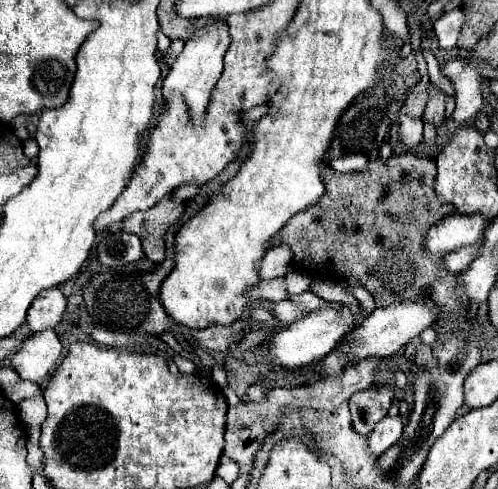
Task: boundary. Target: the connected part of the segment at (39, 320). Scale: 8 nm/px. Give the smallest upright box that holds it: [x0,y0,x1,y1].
[26,288,66,332]

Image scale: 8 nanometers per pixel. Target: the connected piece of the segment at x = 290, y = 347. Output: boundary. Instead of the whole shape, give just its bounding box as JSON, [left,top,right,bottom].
[270,306,354,370]

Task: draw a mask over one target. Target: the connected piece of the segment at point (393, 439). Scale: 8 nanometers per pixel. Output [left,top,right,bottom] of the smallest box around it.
[368,416,404,456]

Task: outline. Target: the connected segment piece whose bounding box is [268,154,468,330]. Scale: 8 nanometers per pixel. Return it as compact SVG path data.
M402 154L402 158L392 156L388 160L376 158L370 160L368 166L360 172L352 174L338 174L330 166L322 166L322 180L324 180L324 196L308 210L296 214L280 234L276 234L268 248L286 244L292 250L294 268L312 276L312 278L330 278L330 280L348 280L366 288L378 306L388 306L390 302L402 300L420 300L422 298L434 302L438 306L438 330L458 330L466 326L466 298L462 292L456 292L456 276L452 272L444 272L440 268L444 256L436 260L436 256L428 256L424 252L424 236L432 224L448 218L448 214L456 214L456 208L450 204L442 204L434 192L434 178L436 178L436 164L428 158Z

